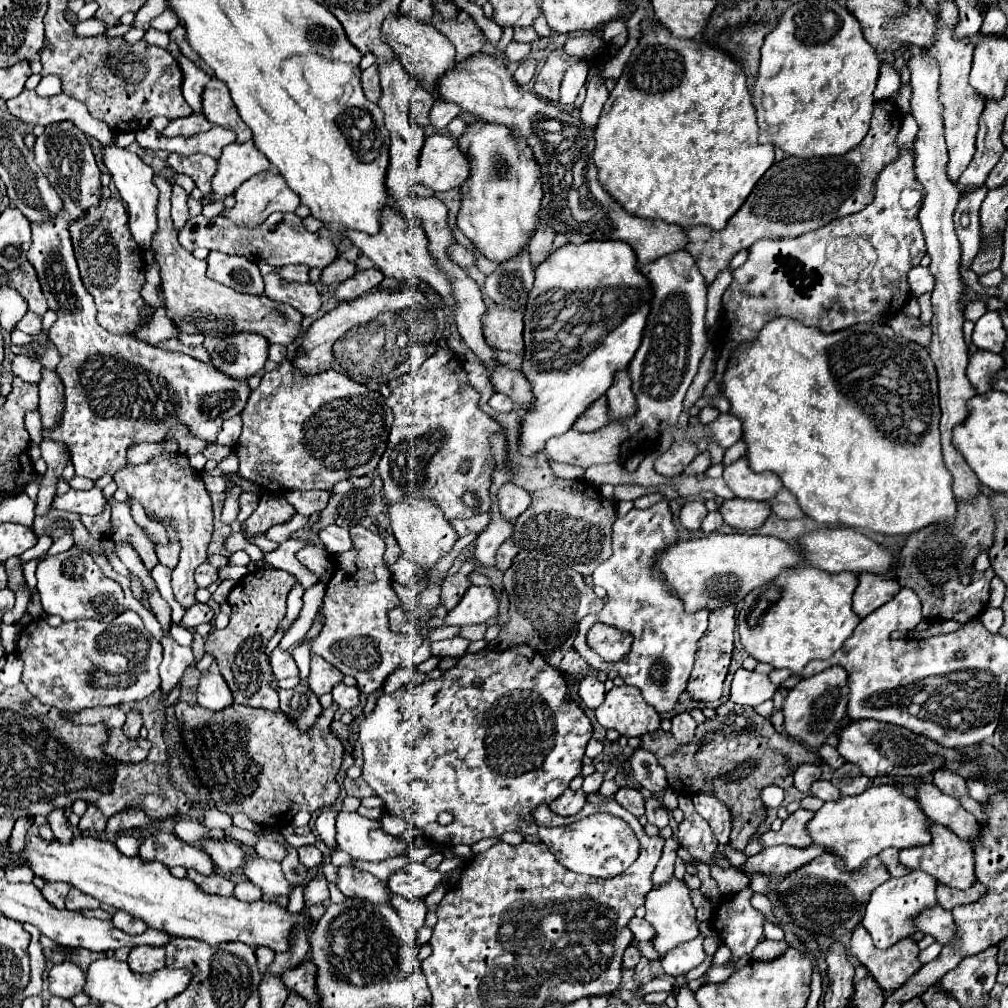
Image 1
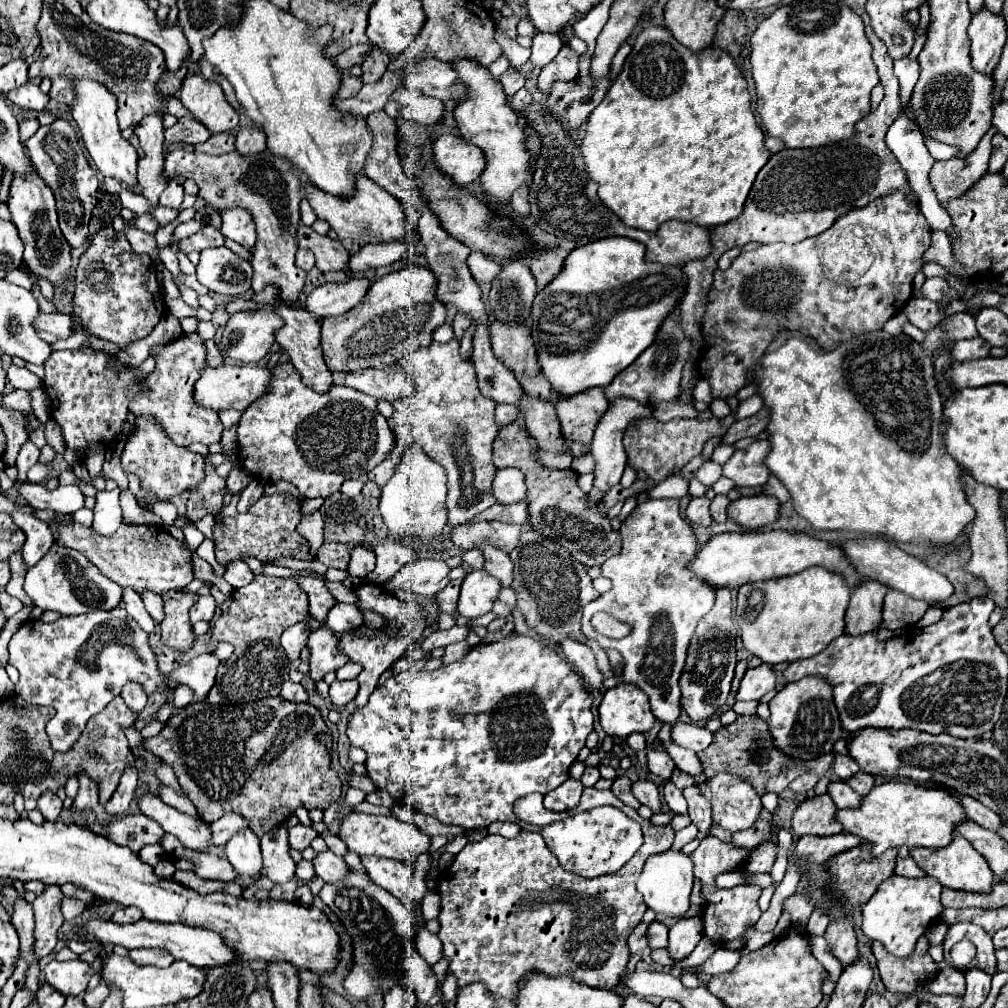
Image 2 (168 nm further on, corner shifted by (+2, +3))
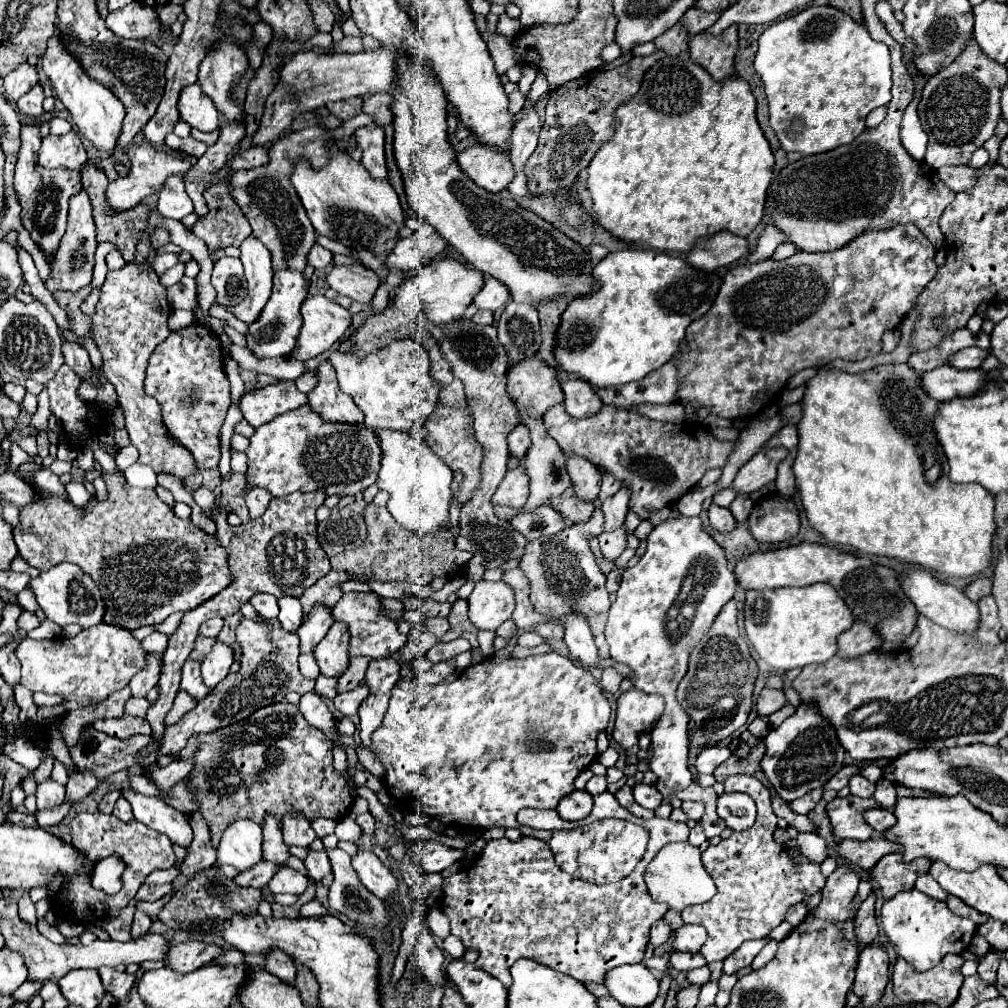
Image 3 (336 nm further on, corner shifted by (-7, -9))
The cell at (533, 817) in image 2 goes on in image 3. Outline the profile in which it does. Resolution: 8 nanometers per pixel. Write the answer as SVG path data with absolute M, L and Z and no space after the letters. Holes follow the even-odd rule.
M609 792L593 796L593 800L595 804L591 814L581 822L567 822L561 820L555 810L539 808L523 808L517 814L517 820L519 824L537 830L567 830L603 818L621 818L643 826L651 840L645 856L629 878L609 886L577 880L555 864L547 842L527 836L519 842L507 838L489 840L475 866L445 878L443 912L451 920L451 934L459 936L467 950L479 954L475 968L499 978L505 988L511 986L509 968L519 958L541 962L543 966L573 976L585 986L603 984L607 972L615 966L639 964L643 960L649 942L649 928L669 910L649 898L643 880L645 868L665 844L685 842L689 838L687 824L669 818L641 820L625 810Z

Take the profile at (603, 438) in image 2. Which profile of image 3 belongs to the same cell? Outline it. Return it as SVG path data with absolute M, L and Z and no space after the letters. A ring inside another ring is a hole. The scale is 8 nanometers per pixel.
M619 488L617 494L601 502L601 510L605 514L605 530L615 530L625 522L625 514L629 510L629 496L631 492L627 488Z

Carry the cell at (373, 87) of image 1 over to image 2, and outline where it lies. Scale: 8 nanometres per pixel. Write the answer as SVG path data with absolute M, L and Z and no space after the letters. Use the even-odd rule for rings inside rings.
M348 72L342 74L342 84L340 84L340 92L336 92L338 98L348 98L354 96L358 90L362 88L362 80L358 76L352 76Z

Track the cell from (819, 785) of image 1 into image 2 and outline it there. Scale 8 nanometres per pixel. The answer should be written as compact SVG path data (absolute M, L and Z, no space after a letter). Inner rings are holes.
M832 782L828 786L828 794L832 796L838 808L856 808L862 802L862 796L856 794L846 782Z

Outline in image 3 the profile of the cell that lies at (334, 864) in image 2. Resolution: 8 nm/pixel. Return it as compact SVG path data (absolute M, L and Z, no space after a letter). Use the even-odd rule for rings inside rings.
M309 850L309 856L307 856L307 860L305 860L305 866L307 866L309 876L313 876L315 882L321 882L327 874L333 872L331 862L329 862L329 856L327 856L325 850L321 850L321 852Z

